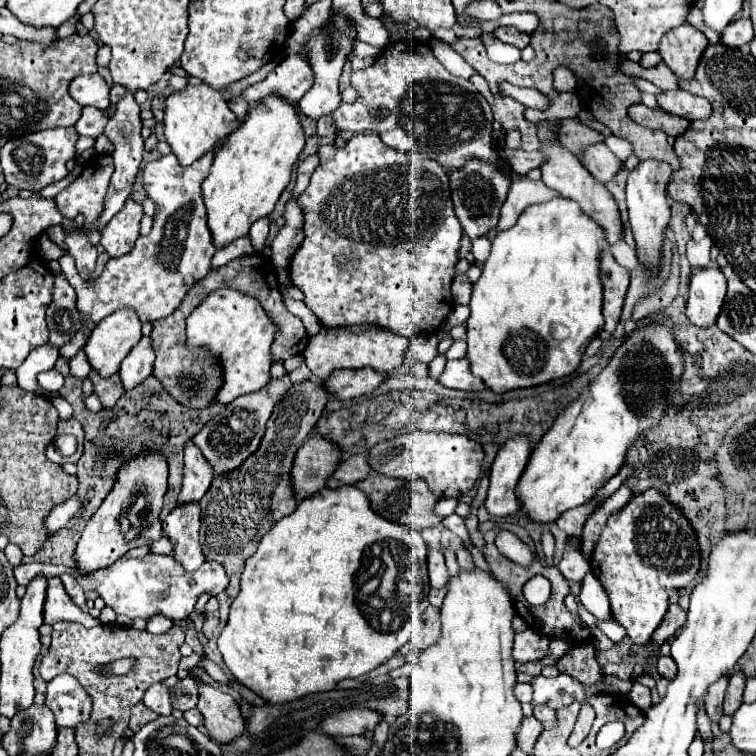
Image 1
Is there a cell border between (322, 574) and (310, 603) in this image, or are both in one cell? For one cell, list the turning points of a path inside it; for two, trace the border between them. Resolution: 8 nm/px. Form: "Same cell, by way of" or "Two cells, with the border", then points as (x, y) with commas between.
Same cell, by way of (308, 586)

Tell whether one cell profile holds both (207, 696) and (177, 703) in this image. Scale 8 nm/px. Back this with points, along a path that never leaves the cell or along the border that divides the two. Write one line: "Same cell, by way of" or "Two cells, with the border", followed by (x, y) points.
Two cells, with the border (189, 676), (192, 677), (192, 679), (194, 679), (198, 686), (198, 704), (196, 705), (196, 708)

